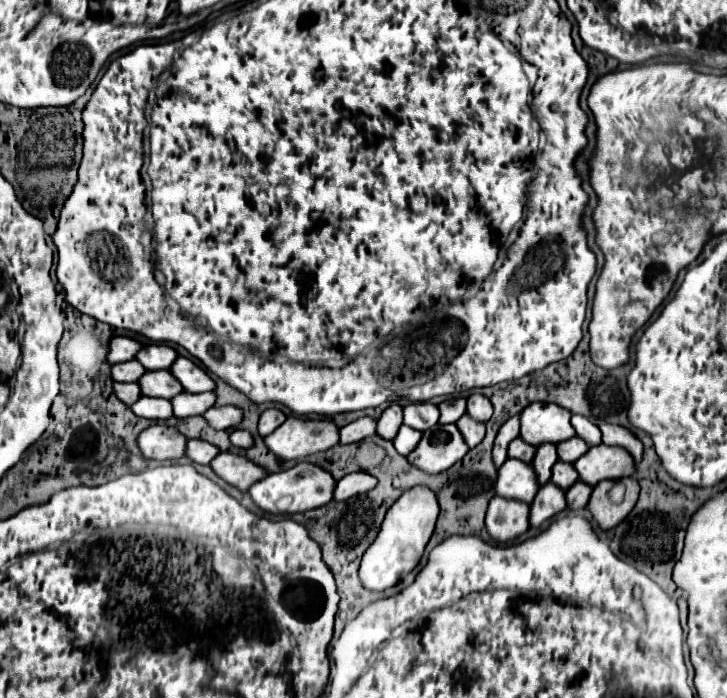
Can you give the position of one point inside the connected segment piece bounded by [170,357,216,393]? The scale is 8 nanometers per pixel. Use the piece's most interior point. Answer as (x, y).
(194, 380)

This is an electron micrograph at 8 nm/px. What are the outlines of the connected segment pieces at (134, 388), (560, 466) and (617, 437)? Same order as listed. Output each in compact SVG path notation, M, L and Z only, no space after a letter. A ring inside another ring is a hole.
M114 383L114 393L122 403L132 405L140 397L140 385L138 383Z
M556 461L556 465L552 467L552 479L550 479L556 487L560 489L568 489L570 485L574 485L578 481L578 473L574 469L572 463L564 463L564 461Z
M602 423L600 431L602 431L602 443L604 445L616 445L616 447L626 449L634 457L636 465L642 461L644 445L628 429L624 429L620 425L612 425L612 423Z

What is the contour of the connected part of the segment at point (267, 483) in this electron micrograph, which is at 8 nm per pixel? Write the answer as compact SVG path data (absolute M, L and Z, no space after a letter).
M298 463L296 467L280 473L270 473L262 481L254 483L248 493L252 501L266 513L274 515L294 515L294 513L304 513L308 509L322 507L332 501L332 489L336 481L332 479L330 473L320 469L318 465L312 463Z

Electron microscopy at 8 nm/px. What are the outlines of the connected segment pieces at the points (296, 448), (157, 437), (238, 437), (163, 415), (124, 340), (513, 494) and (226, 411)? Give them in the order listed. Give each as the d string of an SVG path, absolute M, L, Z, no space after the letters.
M288 417L272 435L264 437L264 443L278 459L302 459L338 445L338 427L332 421Z
M152 425L138 435L138 447L146 459L166 461L166 459L180 459L184 455L186 437L168 425Z
M234 429L232 433L230 433L230 441L232 441L232 445L234 447L240 447L240 449L248 449L248 447L252 447L252 435L248 433L248 431L244 431L244 429Z
M140 397L132 407L132 413L136 413L138 417L146 417L146 419L168 419L172 417L172 405L168 399L156 399L156 397Z
M116 335L116 337L110 339L110 345L108 345L108 363L114 365L114 363L130 361L130 359L138 353L140 347L142 347L142 345L140 345L138 341L134 341L134 339L130 339L130 337L120 337L120 335Z
M506 459L506 463L498 469L496 495L504 499L530 503L536 491L538 491L538 483L532 465L522 463L518 459Z
M232 405L212 407L204 413L204 419L208 421L208 425L212 425L212 429L230 429L242 421L242 409Z

